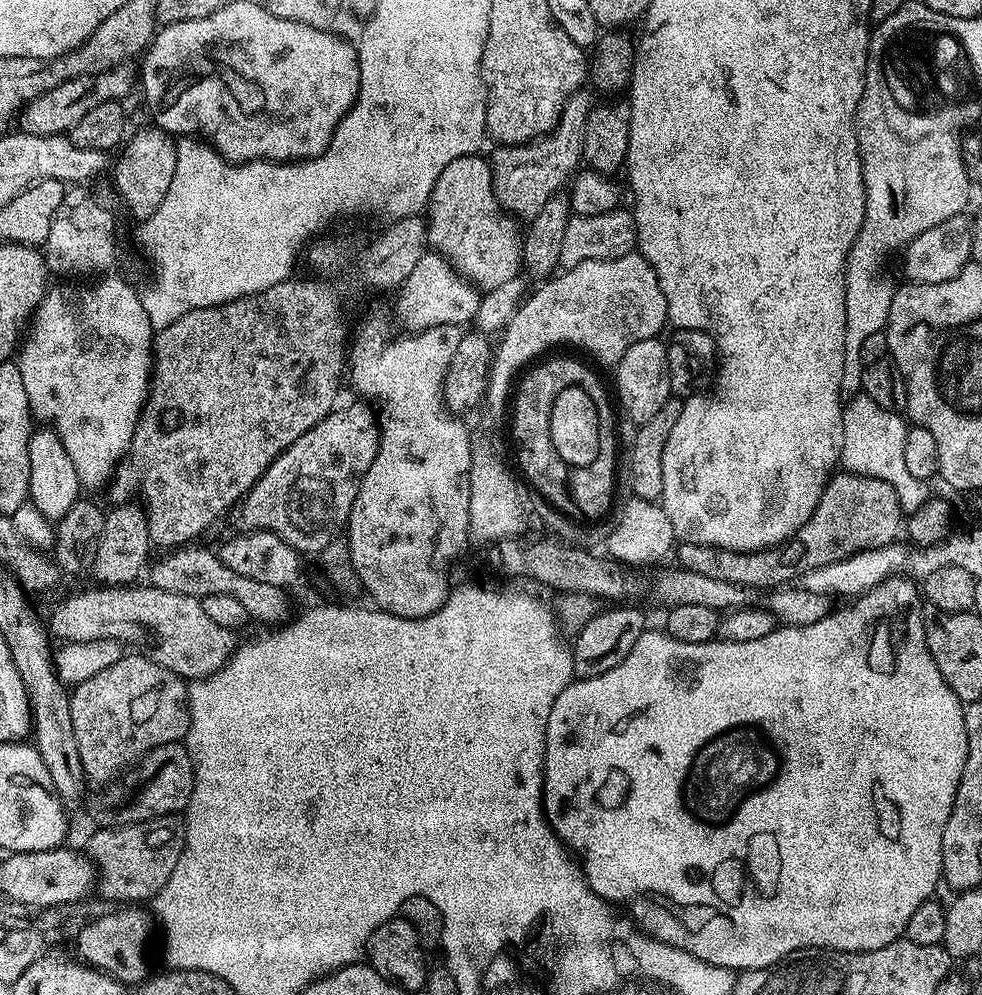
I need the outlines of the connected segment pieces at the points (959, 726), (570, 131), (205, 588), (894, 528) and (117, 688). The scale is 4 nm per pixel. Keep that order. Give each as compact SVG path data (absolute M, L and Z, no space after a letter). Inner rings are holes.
M893 576L890 580L884 580L878 586L874 586L869 592L862 596L857 596L851 601L849 608L837 607L828 613L826 618L818 622L810 622L810 626L778 626L766 638L758 638L754 642L726 642L719 638L710 641L709 644L691 644L690 642L678 642L678 638L671 636L666 630L652 632L646 630L634 642L634 650L614 666L614 670L606 670L606 674L597 676L585 676L573 679L572 683L565 686L562 694L554 698L554 706L550 706L550 718L546 722L546 734L544 735L544 791L542 799L544 802L544 814L548 817L548 824L560 837L565 848L574 853L583 873L588 878L588 885L592 892L598 894L611 902L613 905L621 906L625 904L629 908L631 919L638 922L639 927L647 932L653 940L660 940L664 944L669 944L675 948L680 948L683 952L689 952L694 958L698 958L707 964L722 966L749 972L751 968L765 968L771 964L778 963L782 958L786 958L791 952L796 952L799 948L829 948L839 952L869 952L878 950L890 942L901 939L906 930L906 922L910 922L910 914L922 906L922 902L933 899L937 895L936 887L942 884L942 830L946 830L946 818L950 818L950 810L954 806L954 794L958 790L958 782L962 778L962 766L966 766L966 722L964 721L965 705L950 690L950 686L945 682L943 674L938 670L930 650L926 646L926 634L924 633L924 609L922 604L916 608L916 600L922 596L920 588L912 592L916 586L911 579L903 576ZM740 720L764 720L764 724L772 724L771 745L776 749L780 760L788 760L784 767L784 776L780 780L772 780L772 788L768 792L760 792L740 816L736 816L736 824L728 824L728 828L704 828L704 824L696 824L696 820L688 820L684 816L684 808L680 808L680 796L676 796L676 788L680 788L680 776L684 776L684 768L688 768L688 760L692 760L692 752L712 736L712 732L720 732L720 728L728 728L728 724L740 724Z
M588 90L573 94L566 102L556 127L544 136L526 144L500 146L495 149L497 152L490 156L492 189L505 212L524 222L532 221L548 200L557 195L576 175L582 164L582 130L594 103L594 96L591 95L593 93Z
M181 546L178 548L173 548L171 550L165 551L163 553L164 556L161 560L153 559L150 564L150 572L152 568L152 580L150 580L151 587L157 588L158 590L170 590L170 594L186 594L187 596L195 596L197 600L205 600L210 594L227 594L228 597L236 599L237 602L241 603L242 607L246 609L246 614L253 621L261 620L264 624L276 624L272 626L280 626L285 623L289 619L288 616L288 595L289 593L285 591L283 588L279 588L278 586L269 586L266 582L254 582L254 578L245 578L243 574L237 574L236 571L230 570L230 566L226 566L223 562L220 561L219 555L215 551L208 548L196 548L197 546Z
M840 470L828 481L814 514L810 514L807 522L781 544L757 552L735 552L683 542L675 549L674 556L680 559L679 567L685 572L757 590L775 590L799 581L810 570L818 570L818 566L830 566L830 562L842 562L842 558L850 558L859 552L897 543L899 536L896 535L902 532L900 516L900 499L890 482Z
M121 662L102 670L102 674L94 674L94 678L86 678L86 682L75 685L70 692L70 722L74 722L74 738L78 742L78 754L82 758L84 775L89 781L96 784L111 785L125 770L133 767L136 761L141 760L148 752L153 752L163 744L174 744L183 741L188 735L190 726L190 710L188 709L188 684L174 675L170 670L151 662L139 662L140 664L127 664Z

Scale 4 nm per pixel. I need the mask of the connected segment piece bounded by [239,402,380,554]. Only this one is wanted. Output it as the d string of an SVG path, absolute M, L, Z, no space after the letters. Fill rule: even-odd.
M356 403L360 404L352 404L349 408L337 407L322 422L318 422L318 426L306 430L302 438L295 440L260 475L260 481L250 489L239 505L240 520L245 529L278 534L278 538L285 540L293 550L301 554L319 554L345 531L362 478L366 470L370 470L374 454L380 445L377 413L367 403Z

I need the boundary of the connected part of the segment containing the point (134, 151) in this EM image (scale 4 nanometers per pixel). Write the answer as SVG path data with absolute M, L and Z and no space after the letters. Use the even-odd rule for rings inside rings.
M140 128L133 136L131 133L130 139L123 145L123 152L124 157L114 166L116 192L129 204L128 212L136 222L143 222L155 214L158 206L162 206L162 198L166 198L166 190L170 190L176 165L176 140L161 128Z

